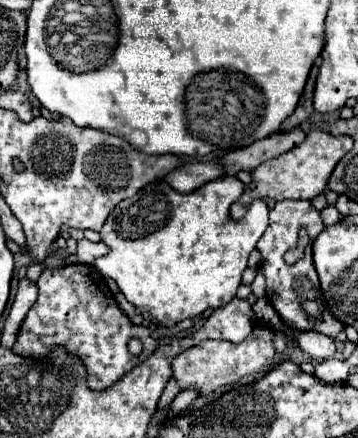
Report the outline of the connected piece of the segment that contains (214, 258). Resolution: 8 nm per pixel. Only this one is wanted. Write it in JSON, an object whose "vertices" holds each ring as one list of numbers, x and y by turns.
{"vertices":[[222,176,188,194,180,194,162,180,150,182,144,186,144,192,122,200,106,218,100,238,110,252,98,258,94,268,102,276,116,280,122,294,140,314,150,314,158,322,180,322,202,314,206,308,228,304,236,296,242,272,247,268,248,254,256,248,256,242,268,226,268,206,264,200,254,200,242,220,234,222,230,218,228,208,240,198,242,192,244,184,236,176]]}

